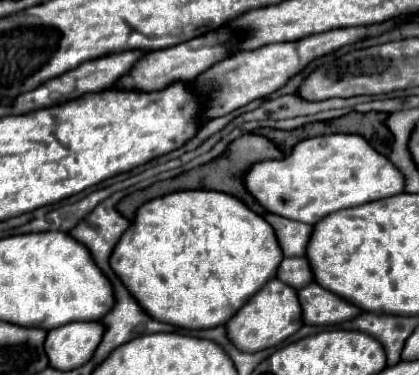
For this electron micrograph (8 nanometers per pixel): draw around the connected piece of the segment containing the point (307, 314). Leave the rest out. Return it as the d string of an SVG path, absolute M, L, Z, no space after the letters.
M316 282L298 290L298 298L302 304L302 314L306 324L316 324L316 326L340 324L356 318L362 312L358 306L352 306L350 302L318 286Z

